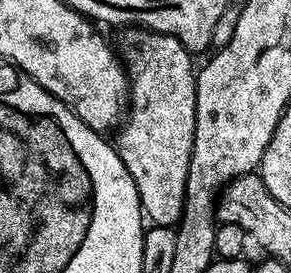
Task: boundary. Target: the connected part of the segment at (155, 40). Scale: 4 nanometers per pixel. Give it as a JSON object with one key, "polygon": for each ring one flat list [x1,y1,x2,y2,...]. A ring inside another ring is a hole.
{"polygon":[[129,27,124,30,119,44,119,56,125,66,125,72,129,78,129,99,127,102,127,112,123,117,123,124,116,134,115,148,117,154,123,159,127,171,137,188,137,194,141,200,141,212,153,225,176,226,181,219,181,212,185,206,185,188,187,187,187,175,189,174,189,164,191,163,191,151,193,150,193,140,195,139,195,107,197,106,197,75,195,72,194,58,188,49,183,47,179,39,175,39,166,33,157,33,154,29,143,29,140,27]]}

